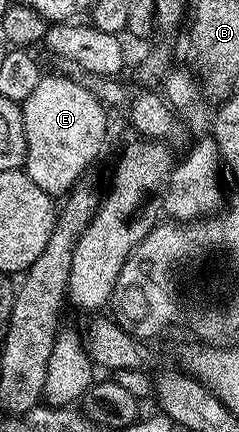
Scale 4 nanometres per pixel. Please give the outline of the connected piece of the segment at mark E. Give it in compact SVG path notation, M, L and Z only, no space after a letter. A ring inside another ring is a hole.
M42 75L31 98L21 105L27 130L27 158L23 171L49 196L61 198L82 179L105 144L107 109L90 87L65 76Z

